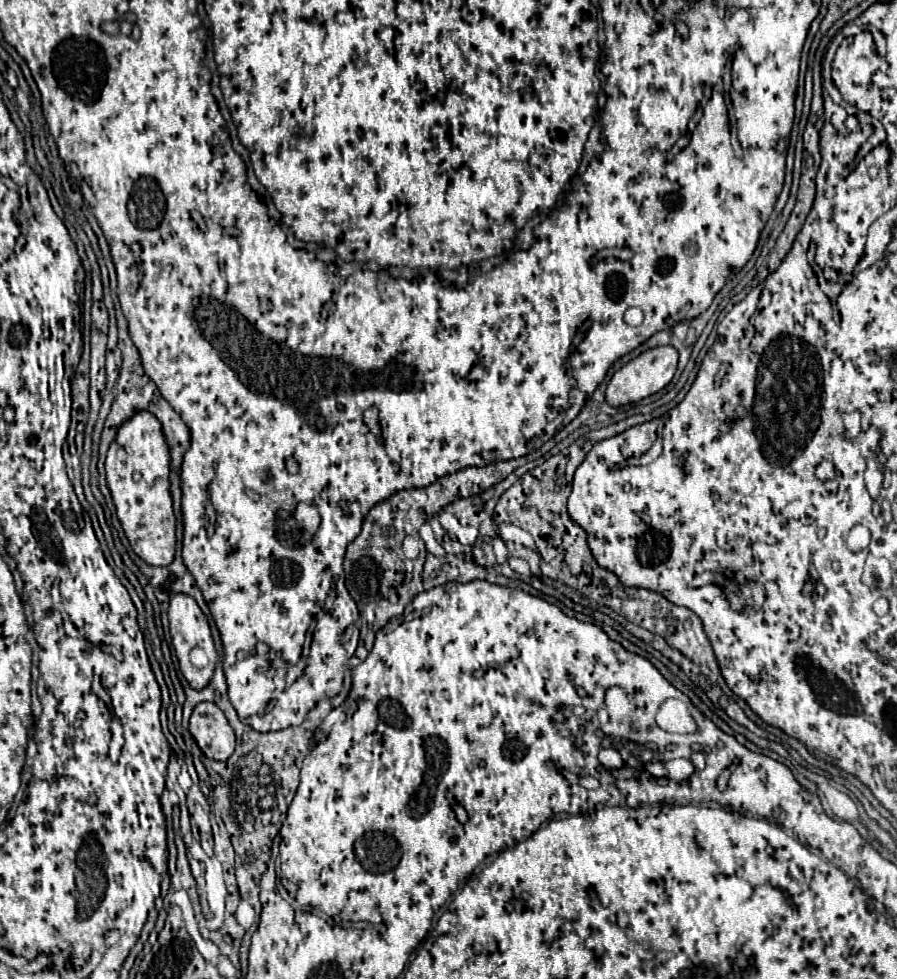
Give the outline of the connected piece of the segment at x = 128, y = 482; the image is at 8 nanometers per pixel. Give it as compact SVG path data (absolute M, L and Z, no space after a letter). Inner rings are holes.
M136 412L134 416L130 416L130 420L126 420L126 424L120 424L116 430L116 438L108 448L104 466L106 466L108 490L116 504L118 520L124 528L124 534L134 554L152 566L172 564L174 546L176 546L176 516L172 512L172 496L170 496L170 446L166 444L160 420L152 412ZM136 472L140 474L138 480L134 480Z

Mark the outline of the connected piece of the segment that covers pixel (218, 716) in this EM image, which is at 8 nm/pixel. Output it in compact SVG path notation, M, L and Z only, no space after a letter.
M200 702L192 710L190 734L198 742L200 750L212 760L228 760L234 752L234 730L214 702Z

